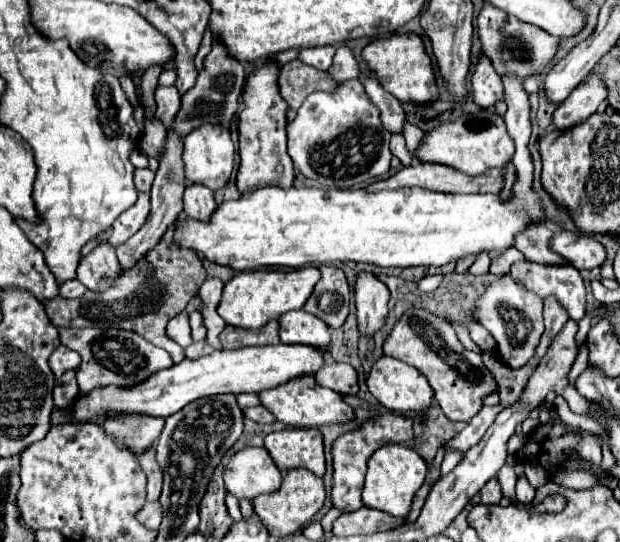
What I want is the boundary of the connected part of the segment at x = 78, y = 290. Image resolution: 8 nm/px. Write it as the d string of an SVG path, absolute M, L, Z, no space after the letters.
M68 281L68 283L62 283L60 285L60 295L66 297L66 299L72 299L72 297L80 297L82 293L86 291L86 287L80 283L80 281Z

